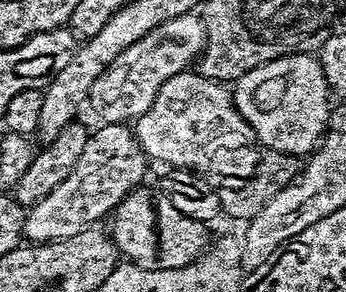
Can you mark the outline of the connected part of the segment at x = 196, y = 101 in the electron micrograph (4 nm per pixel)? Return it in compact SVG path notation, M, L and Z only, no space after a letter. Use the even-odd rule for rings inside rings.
M187 69L171 76L165 83L175 85L171 93L179 97L183 109L171 113L171 117L167 117L167 109L163 109L163 121L159 121L159 113L155 113L155 106L151 104L146 113L136 118L133 132L136 138L143 137L139 144L143 150L147 145L159 149L159 141L163 141L163 149L167 149L171 157L179 157L179 168L194 169L205 175L245 177L255 171L260 155L255 132L237 111L228 86Z

